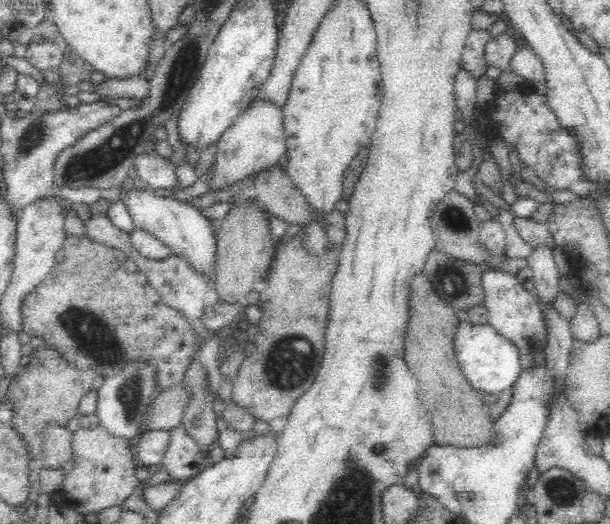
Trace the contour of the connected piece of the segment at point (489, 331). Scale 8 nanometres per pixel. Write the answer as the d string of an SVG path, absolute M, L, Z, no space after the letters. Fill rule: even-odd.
M468 318L459 321L457 330L453 336L453 350L455 358L461 364L461 372L469 378L469 384L475 390L485 390L485 392L499 392L514 386L521 371L519 365L519 353L517 348L509 341L503 339L488 322L479 324L471 322Z

